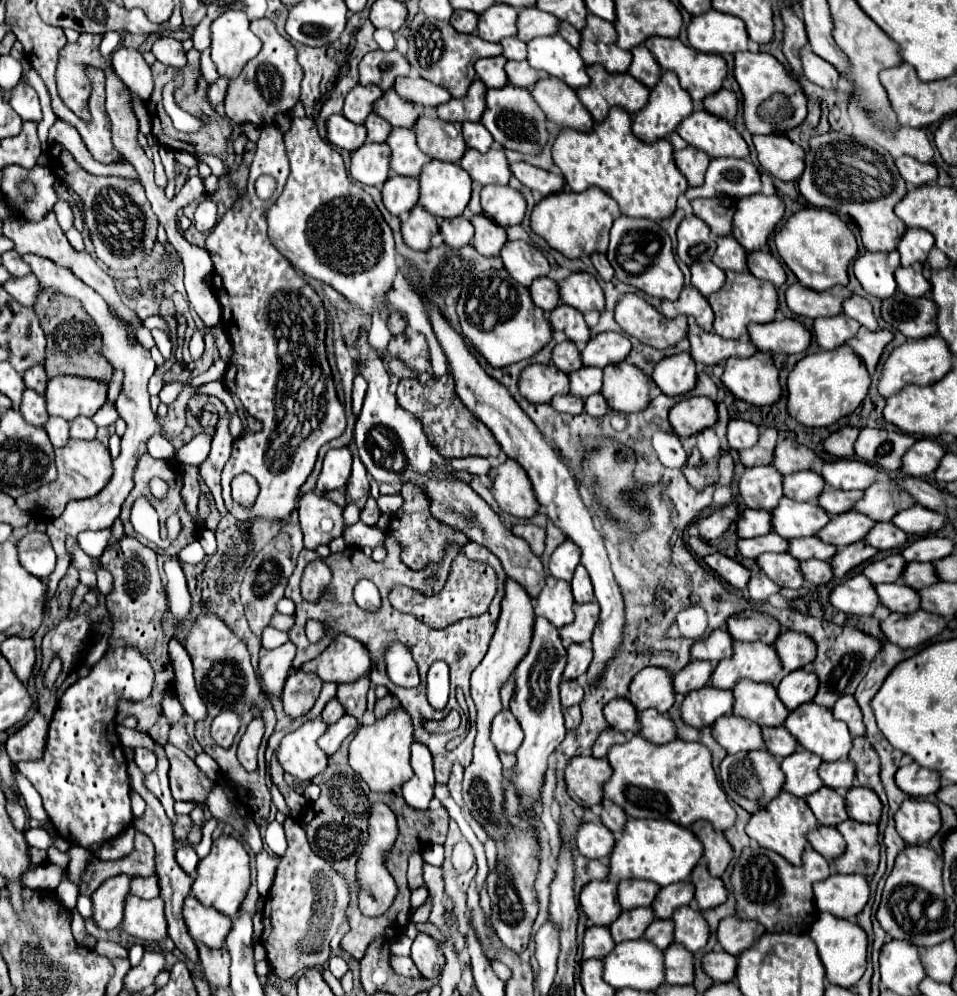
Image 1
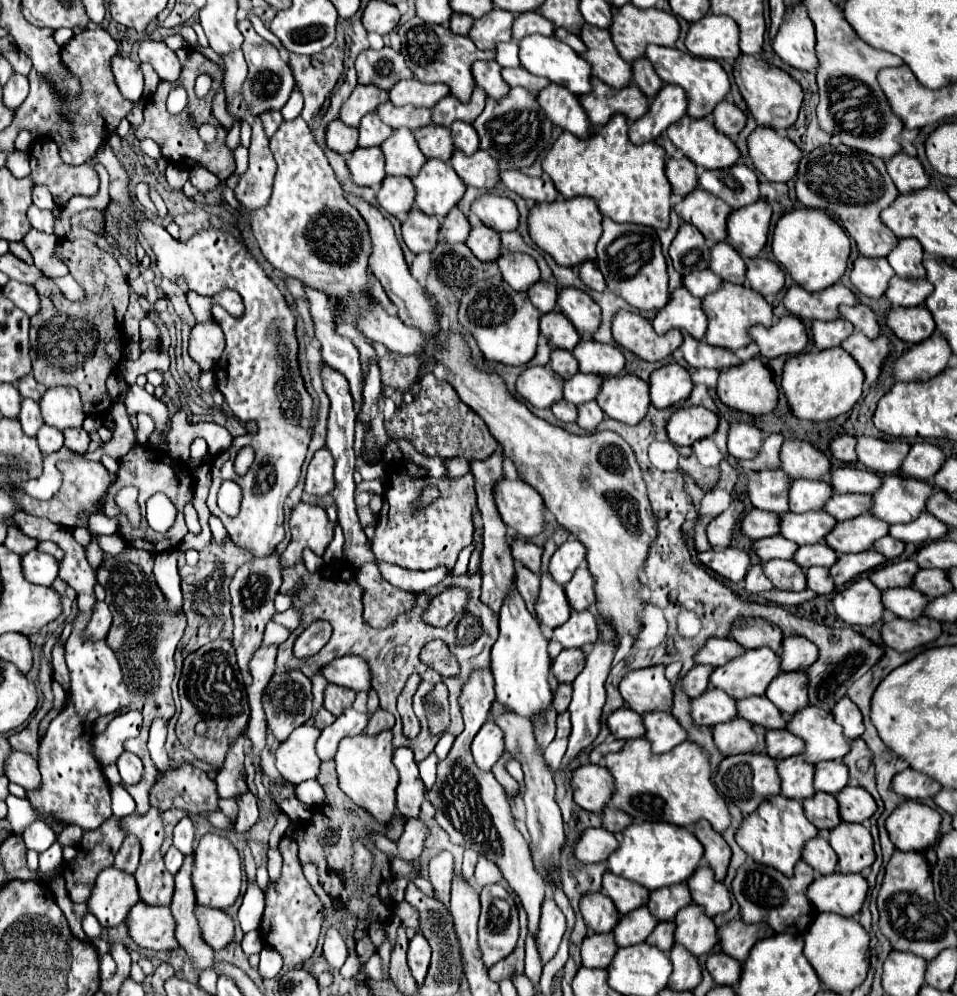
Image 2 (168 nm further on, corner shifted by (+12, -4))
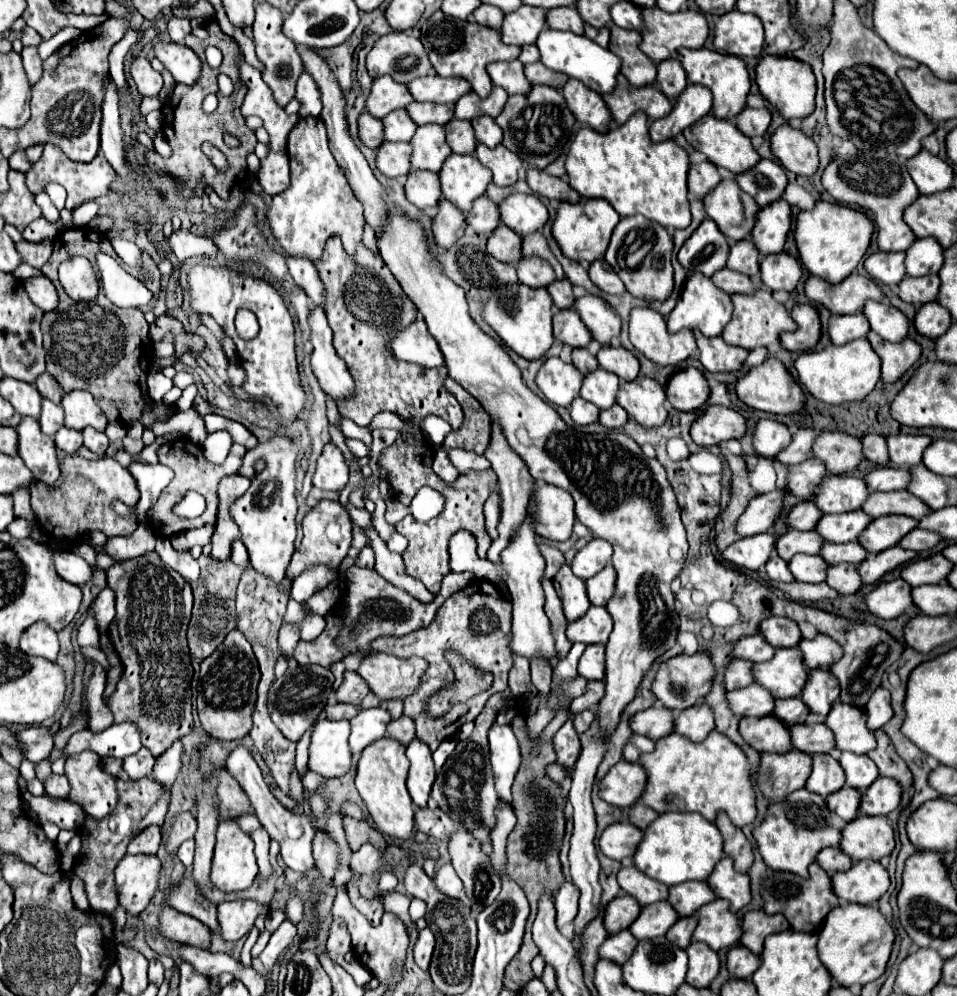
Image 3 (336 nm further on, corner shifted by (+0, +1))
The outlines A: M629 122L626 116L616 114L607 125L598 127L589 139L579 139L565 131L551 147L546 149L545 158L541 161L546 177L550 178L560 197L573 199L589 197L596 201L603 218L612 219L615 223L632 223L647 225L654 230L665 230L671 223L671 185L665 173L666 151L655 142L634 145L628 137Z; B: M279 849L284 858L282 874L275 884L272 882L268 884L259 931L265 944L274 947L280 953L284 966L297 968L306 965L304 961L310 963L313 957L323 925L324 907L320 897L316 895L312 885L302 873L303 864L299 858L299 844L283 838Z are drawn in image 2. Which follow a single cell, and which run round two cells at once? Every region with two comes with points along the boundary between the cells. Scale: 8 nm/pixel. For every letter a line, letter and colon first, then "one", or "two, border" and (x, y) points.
A: one
B: one

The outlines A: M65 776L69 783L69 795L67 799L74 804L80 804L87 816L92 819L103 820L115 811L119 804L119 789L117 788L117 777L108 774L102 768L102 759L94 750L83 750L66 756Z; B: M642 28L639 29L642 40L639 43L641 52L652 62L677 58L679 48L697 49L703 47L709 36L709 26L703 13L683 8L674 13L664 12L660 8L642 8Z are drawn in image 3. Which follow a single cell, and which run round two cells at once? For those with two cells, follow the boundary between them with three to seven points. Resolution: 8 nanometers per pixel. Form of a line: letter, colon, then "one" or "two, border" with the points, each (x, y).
A: one
B: one

